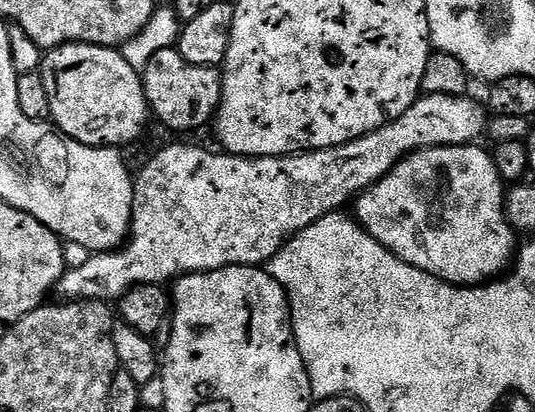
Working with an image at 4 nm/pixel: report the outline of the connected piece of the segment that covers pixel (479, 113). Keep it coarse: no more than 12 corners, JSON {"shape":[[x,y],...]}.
{"shape":[[419,96],[355,141],[287,157],[168,145],[130,236],[62,274],[67,301],[265,266],[409,153],[488,129]]}

